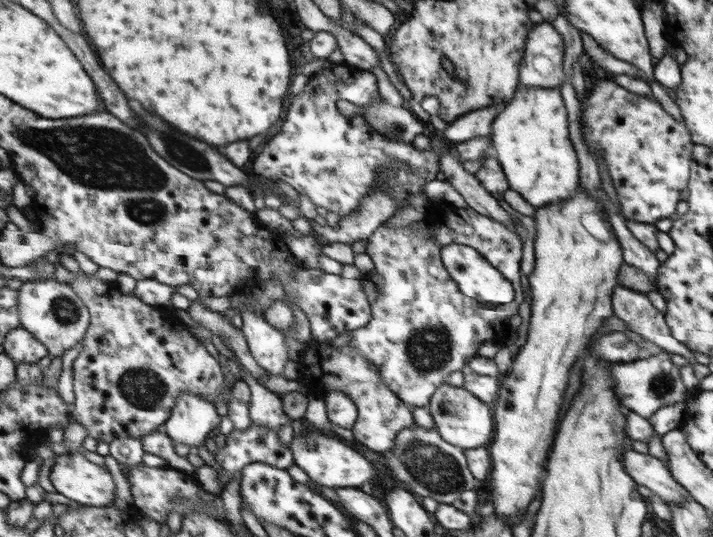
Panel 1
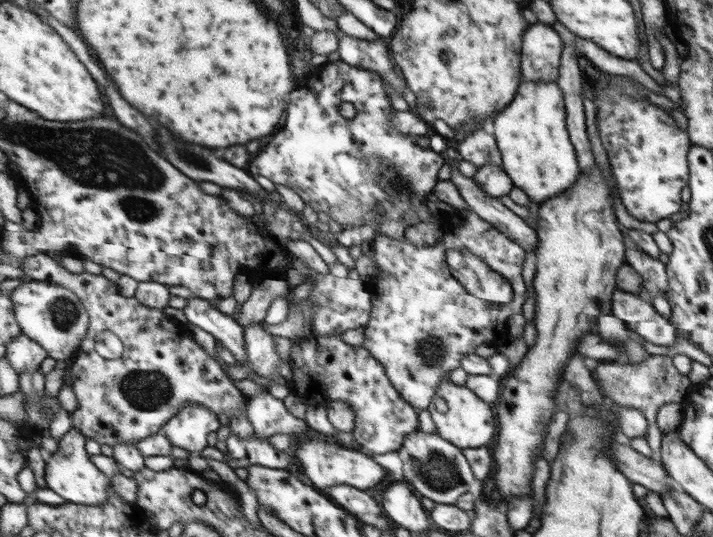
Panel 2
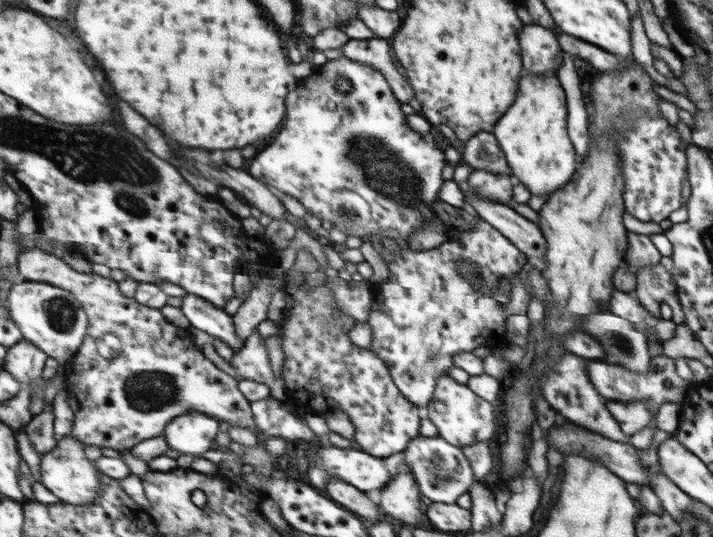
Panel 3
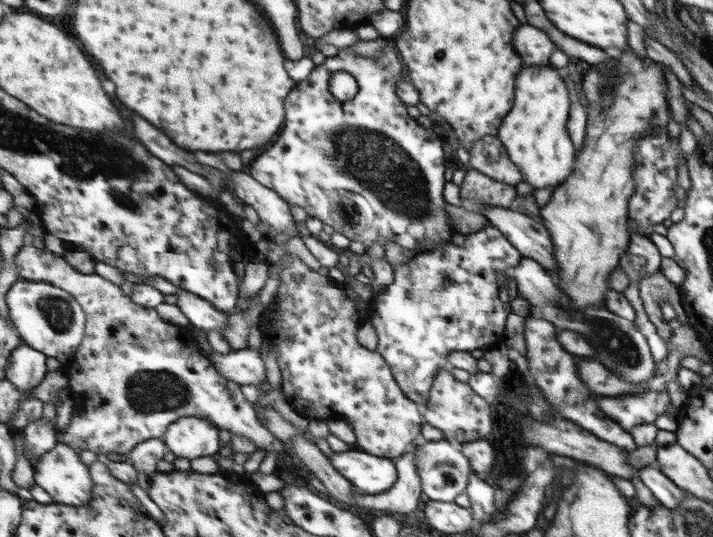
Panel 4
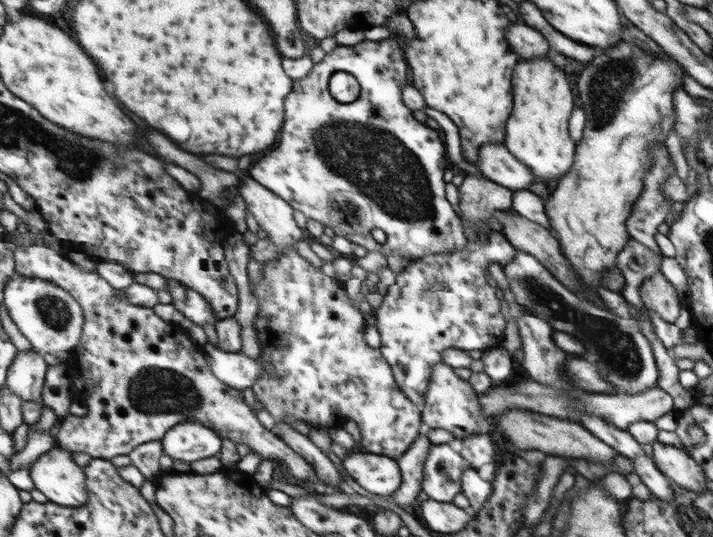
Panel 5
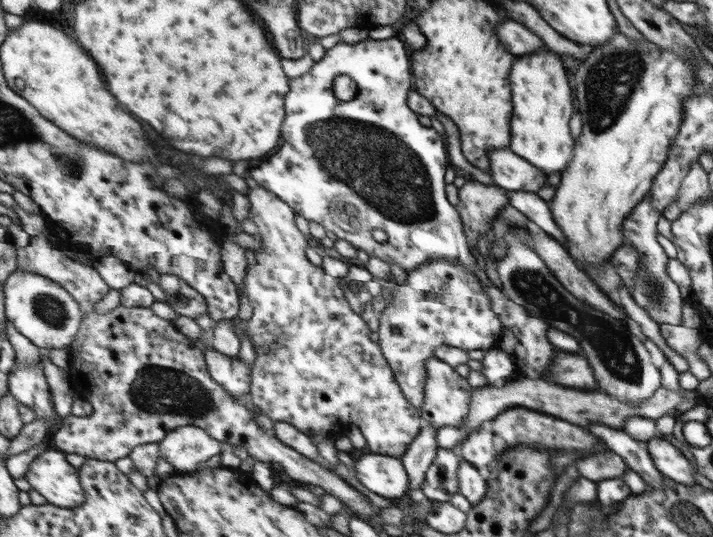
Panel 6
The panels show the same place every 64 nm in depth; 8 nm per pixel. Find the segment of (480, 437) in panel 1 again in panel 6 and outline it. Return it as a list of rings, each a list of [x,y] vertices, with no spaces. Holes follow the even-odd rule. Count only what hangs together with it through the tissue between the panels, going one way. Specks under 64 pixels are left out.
[[[429,357],[425,362],[425,367],[425,396],[420,407],[423,420],[436,429],[447,425],[458,427],[469,413],[469,402],[470,397],[473,396],[473,388],[468,382],[465,382],[465,378],[461,378],[451,366],[441,359]]]

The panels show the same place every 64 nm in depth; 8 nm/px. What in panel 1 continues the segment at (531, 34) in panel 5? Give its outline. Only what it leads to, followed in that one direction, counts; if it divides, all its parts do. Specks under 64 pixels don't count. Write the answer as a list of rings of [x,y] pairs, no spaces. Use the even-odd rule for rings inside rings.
[[[549,24],[533,26],[531,38],[527,38],[527,54],[523,54],[523,64],[519,66],[521,90],[530,86],[559,88],[564,79],[561,54],[561,36]]]

